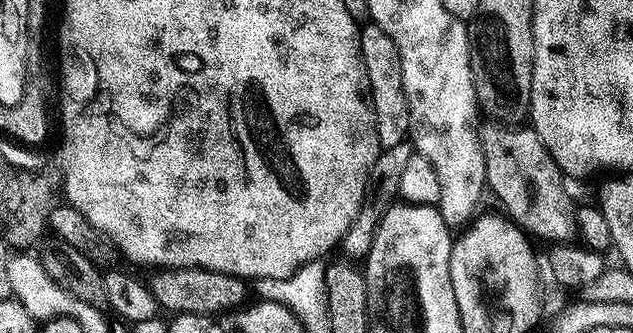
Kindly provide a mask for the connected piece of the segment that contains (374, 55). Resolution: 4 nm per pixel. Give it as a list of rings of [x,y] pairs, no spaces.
[[[367,23],[359,30],[359,46],[365,63],[365,75],[369,75],[371,88],[371,110],[375,112],[375,126],[380,149],[388,149],[396,143],[408,140],[411,124],[409,123],[409,99],[405,99],[405,79],[401,79],[401,55],[397,43],[381,31],[374,23]]]

